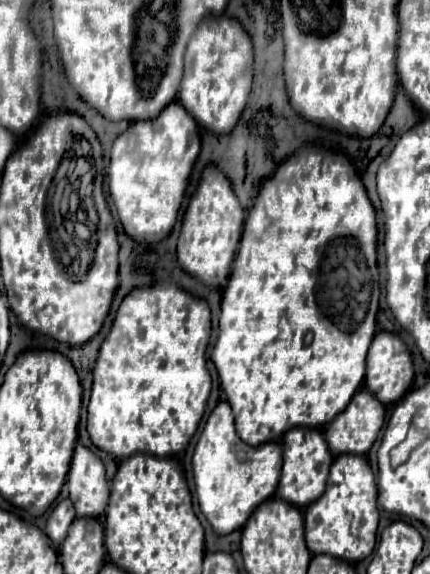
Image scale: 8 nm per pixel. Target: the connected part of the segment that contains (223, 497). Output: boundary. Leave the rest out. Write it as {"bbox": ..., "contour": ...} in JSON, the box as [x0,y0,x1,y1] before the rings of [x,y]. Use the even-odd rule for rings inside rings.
{"bbox":[192,402,282,536],"contour":[[[220,402],[208,416],[192,456],[196,496],[202,514],[218,536],[226,536],[242,528],[248,516],[276,494],[282,468],[282,450],[268,442],[258,448],[242,442],[234,430],[234,414],[228,402]]]}

